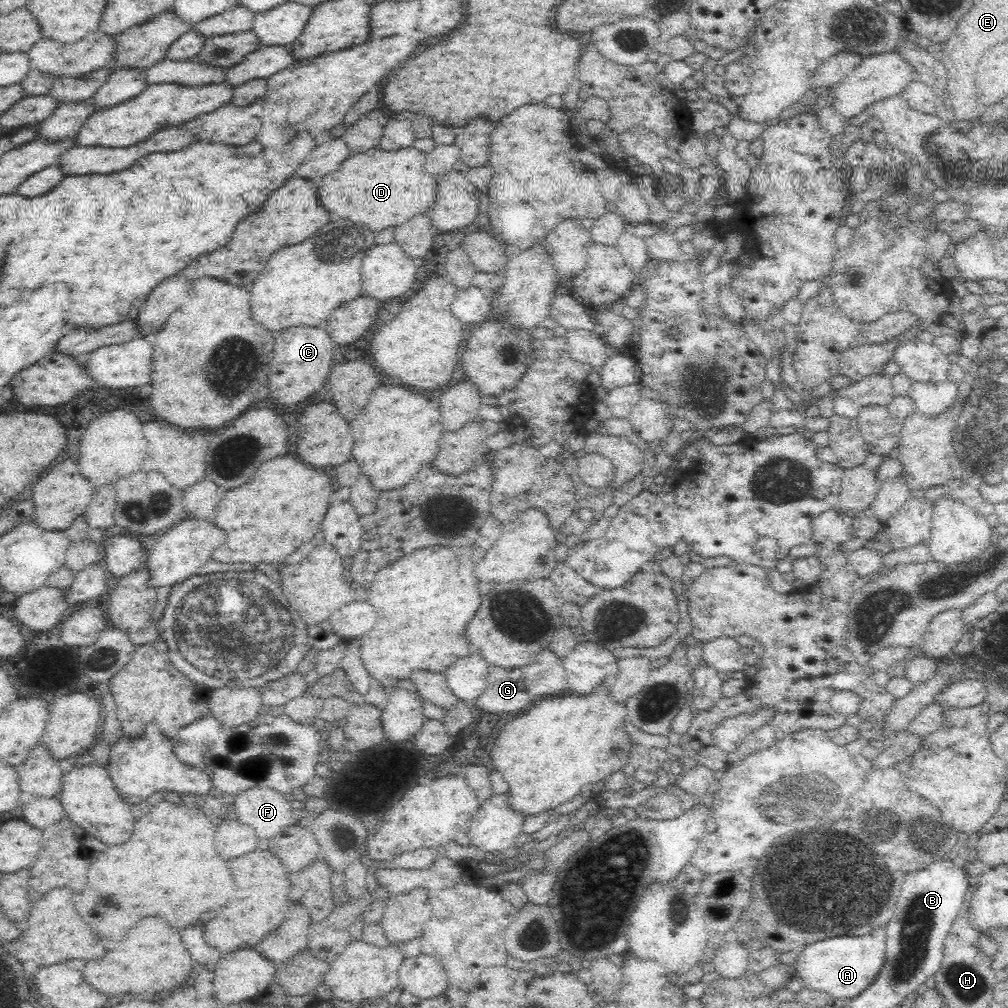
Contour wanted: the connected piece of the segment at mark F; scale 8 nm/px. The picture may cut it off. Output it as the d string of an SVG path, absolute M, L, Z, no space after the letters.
M250 788L236 796L234 812L242 824L251 826L260 840L272 840L290 826L294 807L271 788Z

